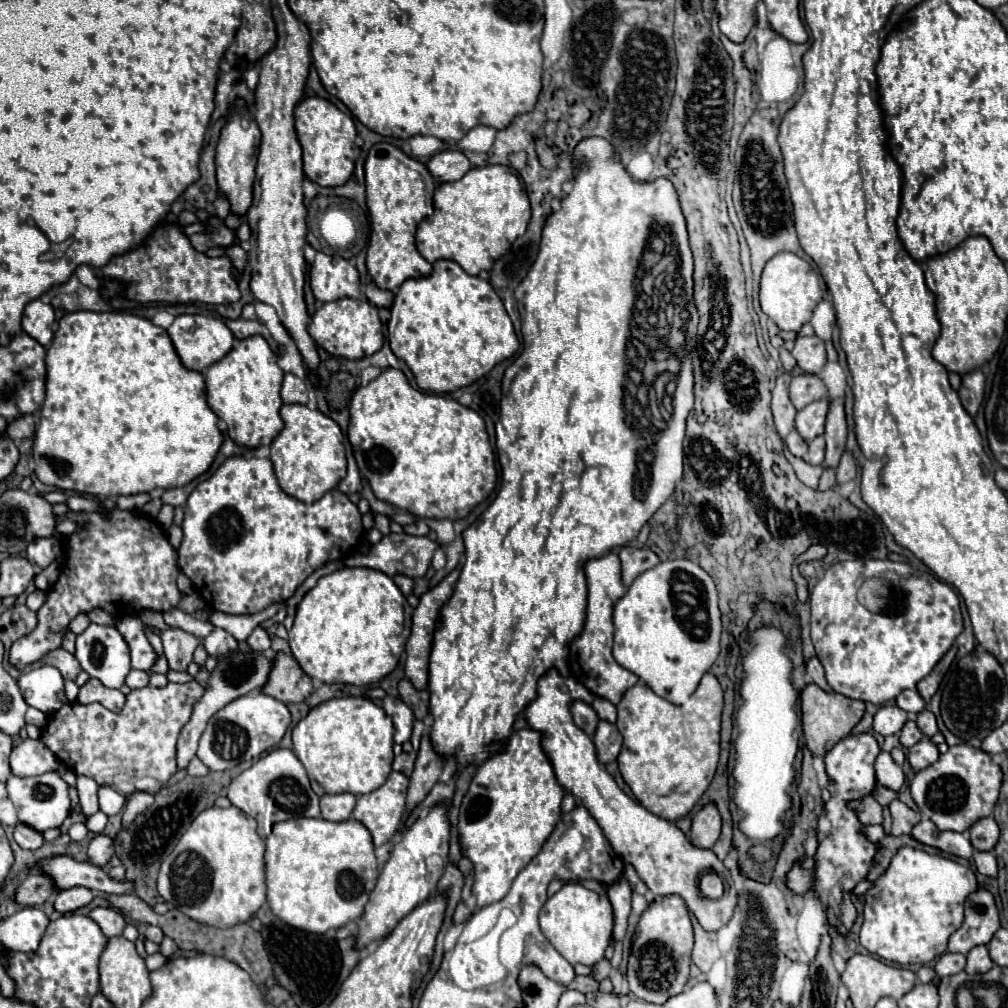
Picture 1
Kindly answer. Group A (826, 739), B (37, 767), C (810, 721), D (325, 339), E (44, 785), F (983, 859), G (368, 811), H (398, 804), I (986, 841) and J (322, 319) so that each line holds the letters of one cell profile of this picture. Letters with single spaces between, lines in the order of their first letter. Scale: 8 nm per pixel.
A C
B
D J
E
F
G H
I

